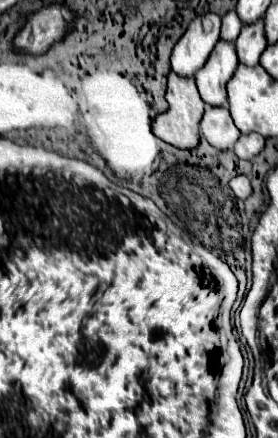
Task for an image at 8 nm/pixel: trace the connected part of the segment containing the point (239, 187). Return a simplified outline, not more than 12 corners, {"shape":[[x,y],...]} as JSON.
{"shape":[[238,174],[230,180],[234,196],[244,200],[252,194],[250,178]]}

